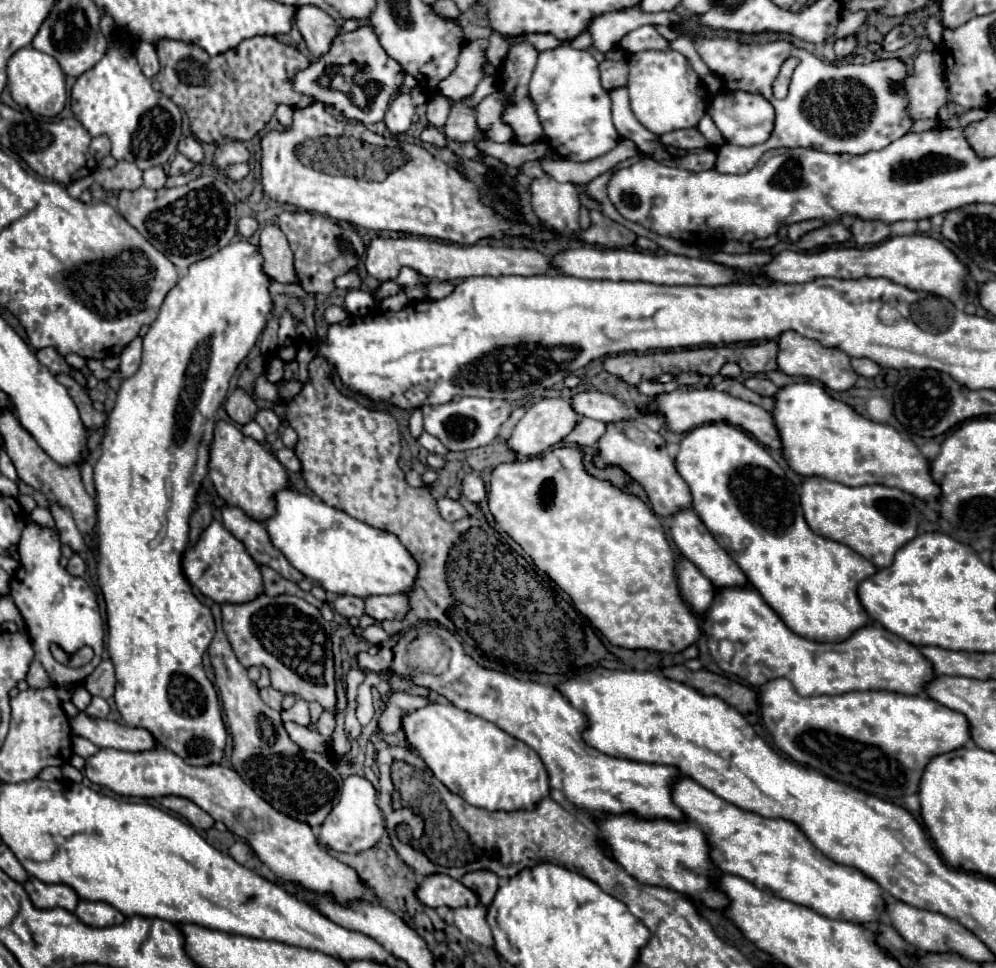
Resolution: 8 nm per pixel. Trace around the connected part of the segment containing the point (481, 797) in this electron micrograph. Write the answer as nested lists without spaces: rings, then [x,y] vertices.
[[[430,703],[416,713],[408,713],[402,727],[432,773],[472,807],[488,811],[534,809],[550,793],[544,763],[526,743],[452,703]]]

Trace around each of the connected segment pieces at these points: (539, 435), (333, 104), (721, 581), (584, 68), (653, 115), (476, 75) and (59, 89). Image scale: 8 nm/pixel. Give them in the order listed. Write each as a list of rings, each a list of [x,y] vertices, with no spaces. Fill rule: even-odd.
[[[562,397],[540,399],[534,405],[530,405],[526,415],[518,421],[518,425],[514,427],[514,431],[508,439],[508,445],[516,453],[522,453],[522,455],[528,455],[528,457],[540,455],[542,451],[546,451],[546,449],[554,447],[556,443],[564,441],[564,437],[576,427],[578,419],[580,419],[580,415],[572,409],[572,403],[568,399],[562,399]]]
[[[368,25],[364,27],[358,27],[356,31],[350,31],[350,33],[338,33],[328,49],[328,53],[324,53],[320,59],[312,61],[306,69],[300,69],[296,71],[294,75],[294,91],[302,93],[302,95],[308,95],[312,97],[314,101],[320,101],[324,103],[326,107],[330,109],[336,109],[338,113],[342,113],[346,119],[352,119],[352,121],[358,121],[358,123],[364,123],[364,125],[370,125],[370,123],[378,123],[384,119],[384,113],[390,105],[390,101],[400,93],[402,85],[404,85],[404,69],[400,67],[400,63],[392,61],[392,57],[388,57],[378,41],[378,37],[372,33],[372,29]],[[326,65],[338,65],[338,67],[348,67],[348,65],[354,65],[356,71],[352,75],[352,81],[360,87],[366,87],[366,85],[374,85],[378,89],[376,95],[370,95],[368,93],[368,105],[362,109],[362,107],[356,107],[350,97],[342,91],[336,91],[336,89],[324,89],[320,87],[320,75],[324,73]]]
[[[684,509],[680,513],[676,513],[672,517],[672,527],[670,527],[672,539],[678,545],[680,553],[692,561],[702,575],[706,575],[714,587],[724,589],[724,587],[750,587],[746,575],[742,573],[742,569],[736,565],[736,561],[716,543],[716,539],[710,535],[710,531],[706,529],[706,525],[700,521],[700,517],[692,511],[692,509]]]
[[[562,43],[538,55],[538,65],[530,81],[530,97],[538,107],[546,141],[558,157],[586,163],[606,155],[618,145],[618,131],[612,123],[610,97],[600,83],[598,61],[590,51],[580,51]]]
[[[640,51],[630,55],[630,77],[628,77],[628,91],[630,103],[636,119],[658,137],[676,129],[690,129],[696,127],[702,115],[706,113],[706,85],[694,73],[688,63],[688,57],[674,51]]]
[[[474,39],[468,41],[460,53],[458,67],[454,73],[440,83],[440,93],[448,99],[460,101],[464,97],[470,97],[484,77],[484,65],[486,65],[486,39]]]
[[[32,45],[22,47],[8,59],[6,73],[8,73],[10,95],[20,107],[26,107],[32,113],[38,113],[44,117],[54,117],[64,109],[64,105],[66,105],[66,79],[64,79],[64,73],[62,73],[58,61],[52,55],[42,53],[42,51],[34,49]]]

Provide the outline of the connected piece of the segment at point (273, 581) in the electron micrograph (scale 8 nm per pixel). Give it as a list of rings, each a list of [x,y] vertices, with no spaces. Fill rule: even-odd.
[[[260,567],[260,571],[262,571],[262,577],[264,577],[264,593],[266,593],[266,595],[274,597],[274,595],[286,593],[286,595],[302,597],[302,599],[306,599],[308,603],[312,603],[312,605],[316,605],[316,607],[322,605],[322,603],[320,603],[318,599],[314,599],[310,593],[304,593],[294,581],[288,581],[288,579],[284,579],[282,575],[278,575],[272,567]]]

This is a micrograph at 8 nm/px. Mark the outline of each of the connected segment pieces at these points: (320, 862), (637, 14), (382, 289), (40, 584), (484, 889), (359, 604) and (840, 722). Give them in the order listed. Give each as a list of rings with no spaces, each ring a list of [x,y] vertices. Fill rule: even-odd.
[[[158,747],[142,753],[126,753],[118,749],[100,749],[98,755],[92,755],[86,763],[86,777],[96,783],[112,789],[118,795],[128,797],[164,797],[178,795],[194,801],[200,809],[212,815],[214,821],[222,821],[234,835],[246,839],[258,859],[272,869],[272,873],[282,883],[296,883],[306,893],[314,893],[318,897],[330,897],[342,905],[350,905],[352,901],[368,901],[378,903],[376,893],[358,877],[356,869],[334,859],[324,847],[320,847],[312,829],[304,821],[296,821],[272,805],[268,805],[262,797],[258,797],[240,775],[218,763],[194,767],[184,763],[182,757],[172,753],[170,749]]]
[[[632,7],[596,17],[588,27],[588,33],[594,37],[594,47],[606,53],[616,47],[620,37],[632,29],[638,29],[640,25],[670,25],[670,21],[678,21],[678,15],[674,11],[644,13],[640,7]]]
[[[386,281],[386,283],[382,283],[382,285],[378,287],[378,291],[376,291],[376,305],[380,305],[380,301],[382,301],[384,297],[396,295],[396,293],[400,293],[400,291],[402,291],[402,287],[400,287],[396,281]]]
[[[26,523],[20,545],[18,545],[18,555],[20,555],[20,567],[16,569],[12,581],[10,581],[10,597],[14,599],[16,607],[20,609],[24,621],[26,621],[26,631],[32,641],[36,659],[44,665],[48,675],[52,677],[54,685],[80,685],[88,673],[96,669],[100,663],[102,655],[102,645],[104,645],[104,625],[98,613],[98,603],[94,591],[88,587],[88,583],[80,577],[72,577],[64,567],[60,567],[60,541],[54,531],[48,527],[40,527],[36,523]],[[50,643],[58,643],[64,651],[74,653],[76,649],[90,645],[94,649],[94,657],[88,665],[72,669],[66,665],[60,665],[52,653],[50,653]]]
[[[472,871],[472,873],[466,873],[460,881],[470,889],[476,889],[476,893],[480,893],[480,901],[484,905],[490,905],[498,889],[498,879],[500,877],[496,877],[496,873],[492,871]]]
[[[340,595],[332,603],[334,611],[338,611],[342,617],[352,619],[352,617],[362,617],[364,615],[364,599],[354,597],[354,595]]]
[[[772,679],[768,683],[764,683],[760,687],[760,709],[762,709],[762,721],[764,721],[764,727],[768,729],[768,733],[772,735],[774,743],[786,753],[790,755],[796,763],[800,765],[806,765],[806,767],[812,767],[820,773],[824,773],[826,777],[832,777],[832,779],[838,779],[846,785],[852,785],[860,791],[866,791],[874,797],[880,797],[884,801],[900,801],[902,797],[908,797],[908,795],[916,795],[918,793],[918,785],[920,785],[920,779],[922,779],[922,773],[926,769],[926,765],[936,757],[936,755],[942,755],[942,753],[950,753],[954,749],[960,749],[964,747],[968,741],[970,741],[970,723],[968,719],[958,713],[958,711],[952,711],[944,705],[940,705],[938,701],[932,701],[928,695],[900,695],[900,693],[890,693],[890,691],[852,691],[852,693],[844,693],[844,695],[816,695],[816,697],[802,697],[796,693],[796,689],[792,689],[792,683],[788,679]]]

